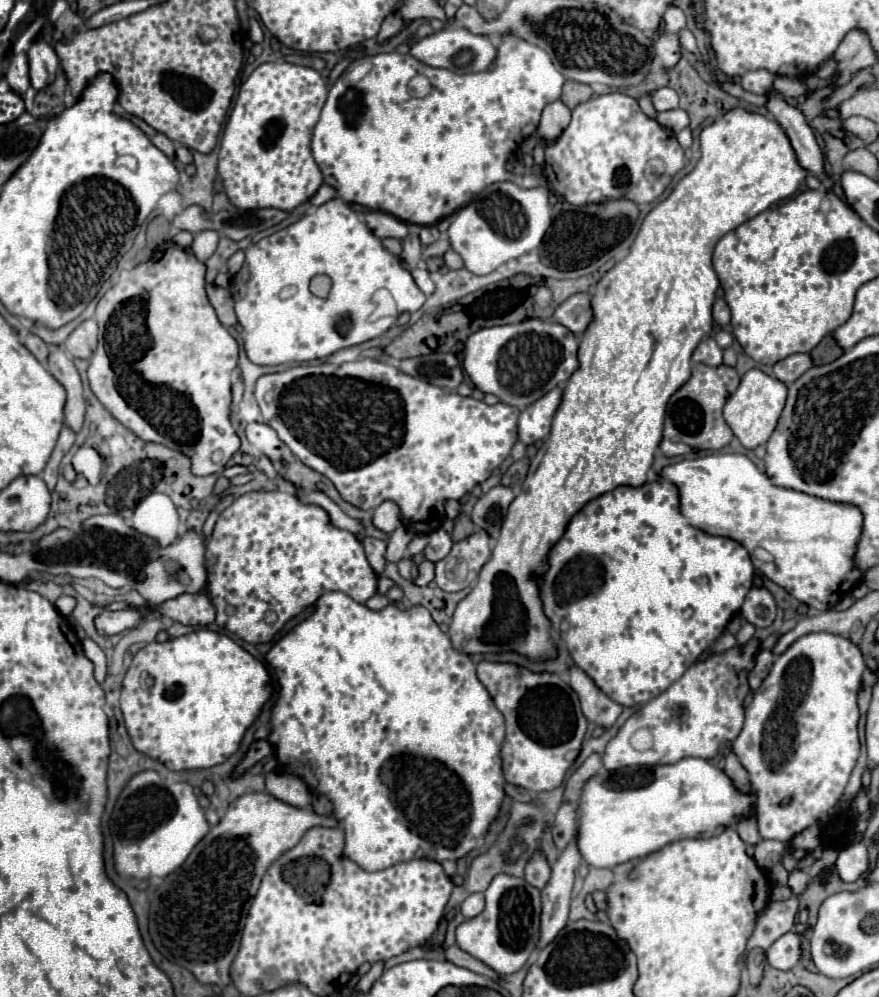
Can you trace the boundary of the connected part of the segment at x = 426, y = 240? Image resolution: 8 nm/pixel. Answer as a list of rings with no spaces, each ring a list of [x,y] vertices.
[[[422,226],[420,228],[420,240],[422,240],[422,246],[428,246],[432,242],[436,242],[440,238],[440,230],[436,226]]]

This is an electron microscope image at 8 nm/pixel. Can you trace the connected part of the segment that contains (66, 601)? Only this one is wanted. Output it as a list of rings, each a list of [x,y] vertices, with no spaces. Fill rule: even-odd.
[[[60,596],[60,598],[56,600],[56,608],[58,608],[60,614],[66,616],[66,618],[72,614],[74,606],[76,606],[76,598],[74,598],[74,596]]]

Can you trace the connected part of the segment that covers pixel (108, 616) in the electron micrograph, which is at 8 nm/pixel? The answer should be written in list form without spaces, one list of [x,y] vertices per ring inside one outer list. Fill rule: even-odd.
[[[104,610],[94,618],[94,624],[96,624],[98,634],[114,636],[128,628],[134,628],[142,616],[144,616],[142,610],[116,610],[116,612]]]

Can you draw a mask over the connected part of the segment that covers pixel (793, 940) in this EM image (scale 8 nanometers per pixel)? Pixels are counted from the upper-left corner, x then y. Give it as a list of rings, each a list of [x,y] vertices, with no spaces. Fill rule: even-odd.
[[[788,932],[766,950],[766,960],[778,970],[792,970],[800,962],[800,954],[800,936],[796,932]]]

